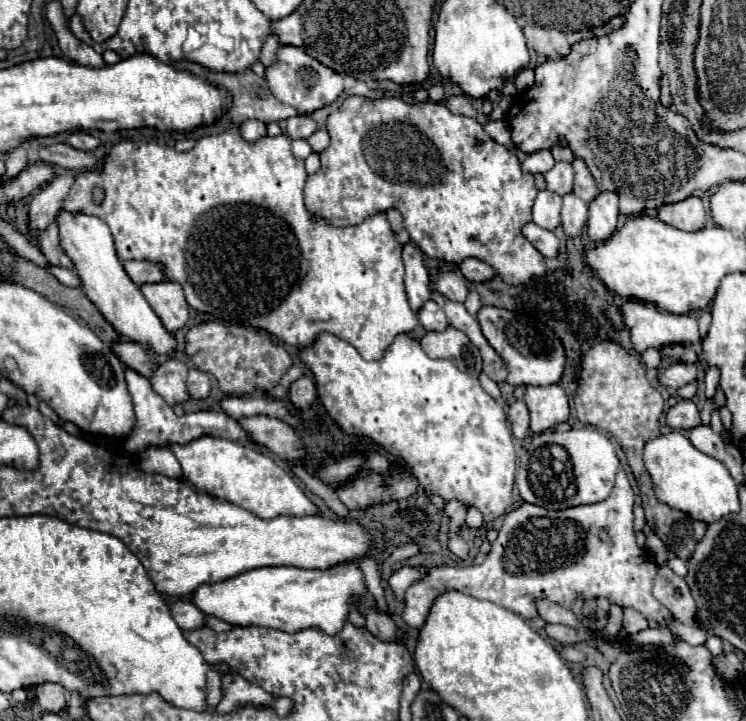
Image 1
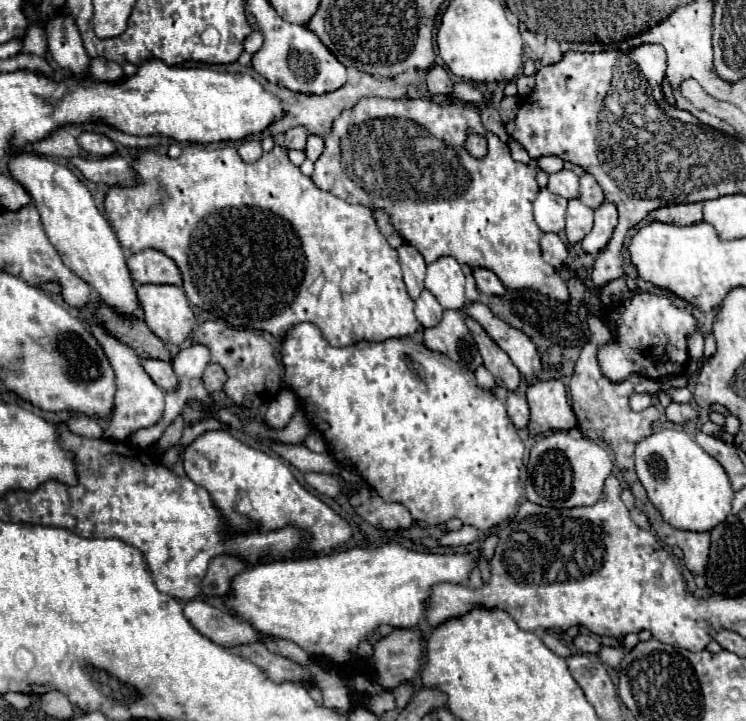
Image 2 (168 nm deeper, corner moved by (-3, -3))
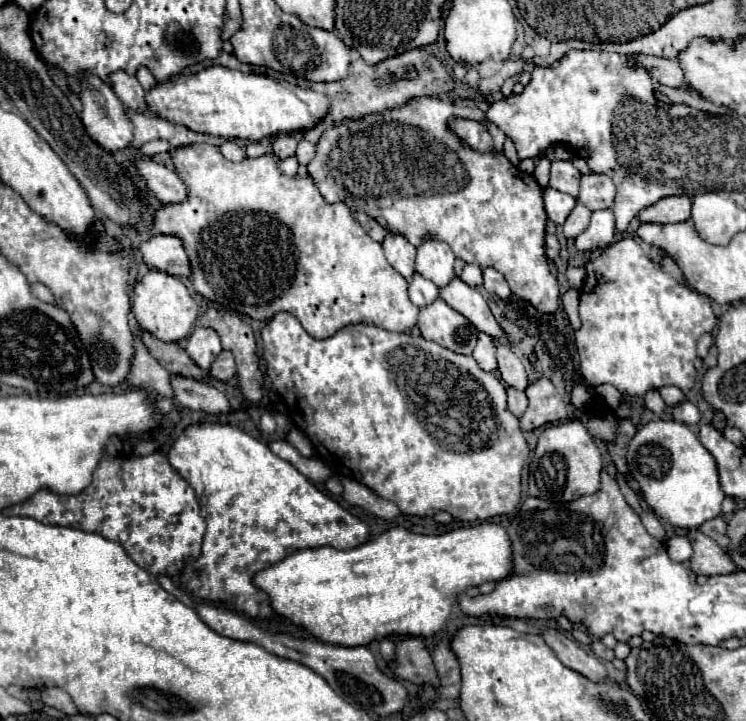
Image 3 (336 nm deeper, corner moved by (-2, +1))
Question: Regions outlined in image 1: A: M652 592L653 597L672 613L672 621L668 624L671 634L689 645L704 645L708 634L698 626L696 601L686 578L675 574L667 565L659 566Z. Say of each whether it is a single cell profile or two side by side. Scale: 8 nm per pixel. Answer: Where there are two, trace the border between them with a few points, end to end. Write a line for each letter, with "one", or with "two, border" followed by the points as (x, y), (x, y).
A: two, border (672, 618), (677, 618), (686, 625), (697, 626)

